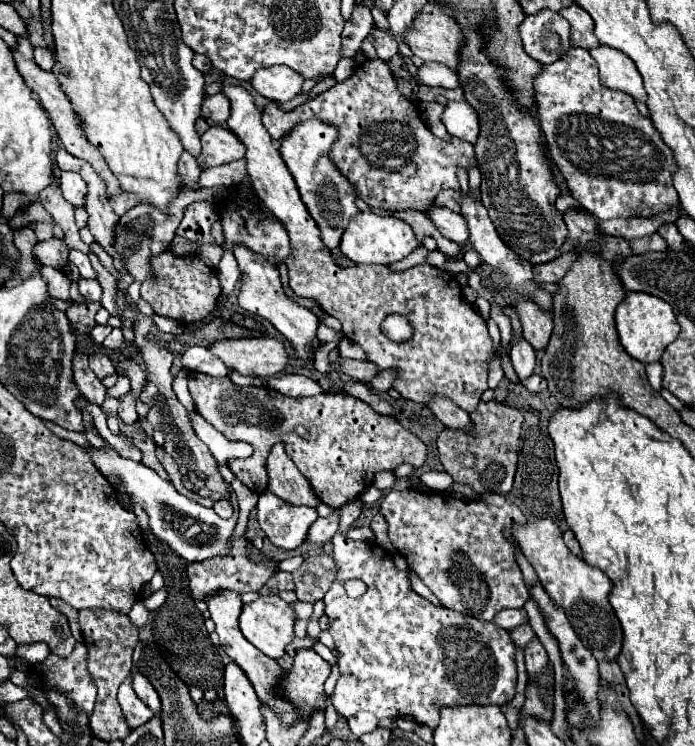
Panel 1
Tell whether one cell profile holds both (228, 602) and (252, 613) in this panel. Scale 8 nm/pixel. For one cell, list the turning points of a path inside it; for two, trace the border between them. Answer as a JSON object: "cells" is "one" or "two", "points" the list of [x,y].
{"cells":"two","points":[[243,604],[242,612],[239,616],[239,628],[242,635],[244,635],[245,640],[249,641],[249,644],[252,644],[256,649],[276,660]]}

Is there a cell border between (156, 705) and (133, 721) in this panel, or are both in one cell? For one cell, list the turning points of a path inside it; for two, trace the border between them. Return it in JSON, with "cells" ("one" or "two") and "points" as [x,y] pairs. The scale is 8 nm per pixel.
{"cells":"two","points":[[131,674],[133,679],[132,685],[134,691],[136,691],[136,695],[140,697],[140,699],[154,712],[154,716]]}

